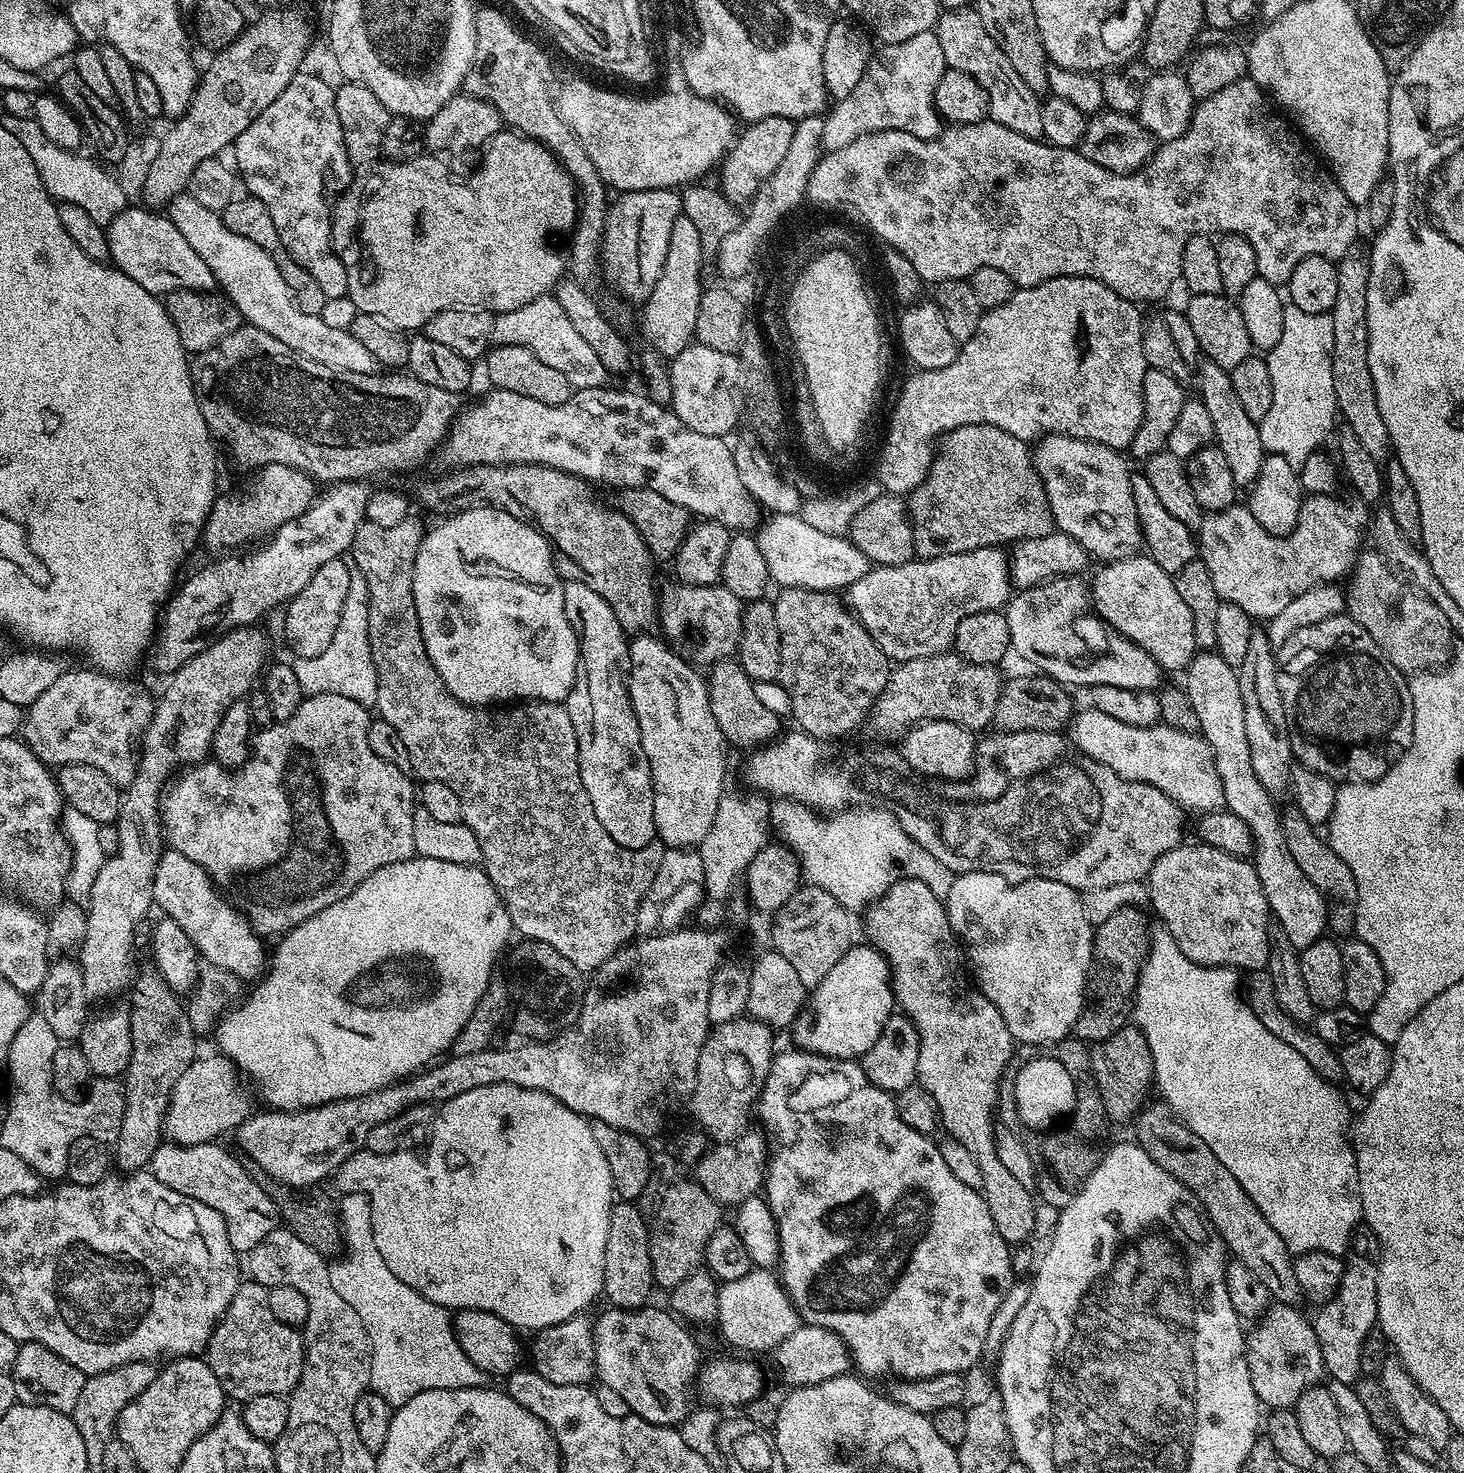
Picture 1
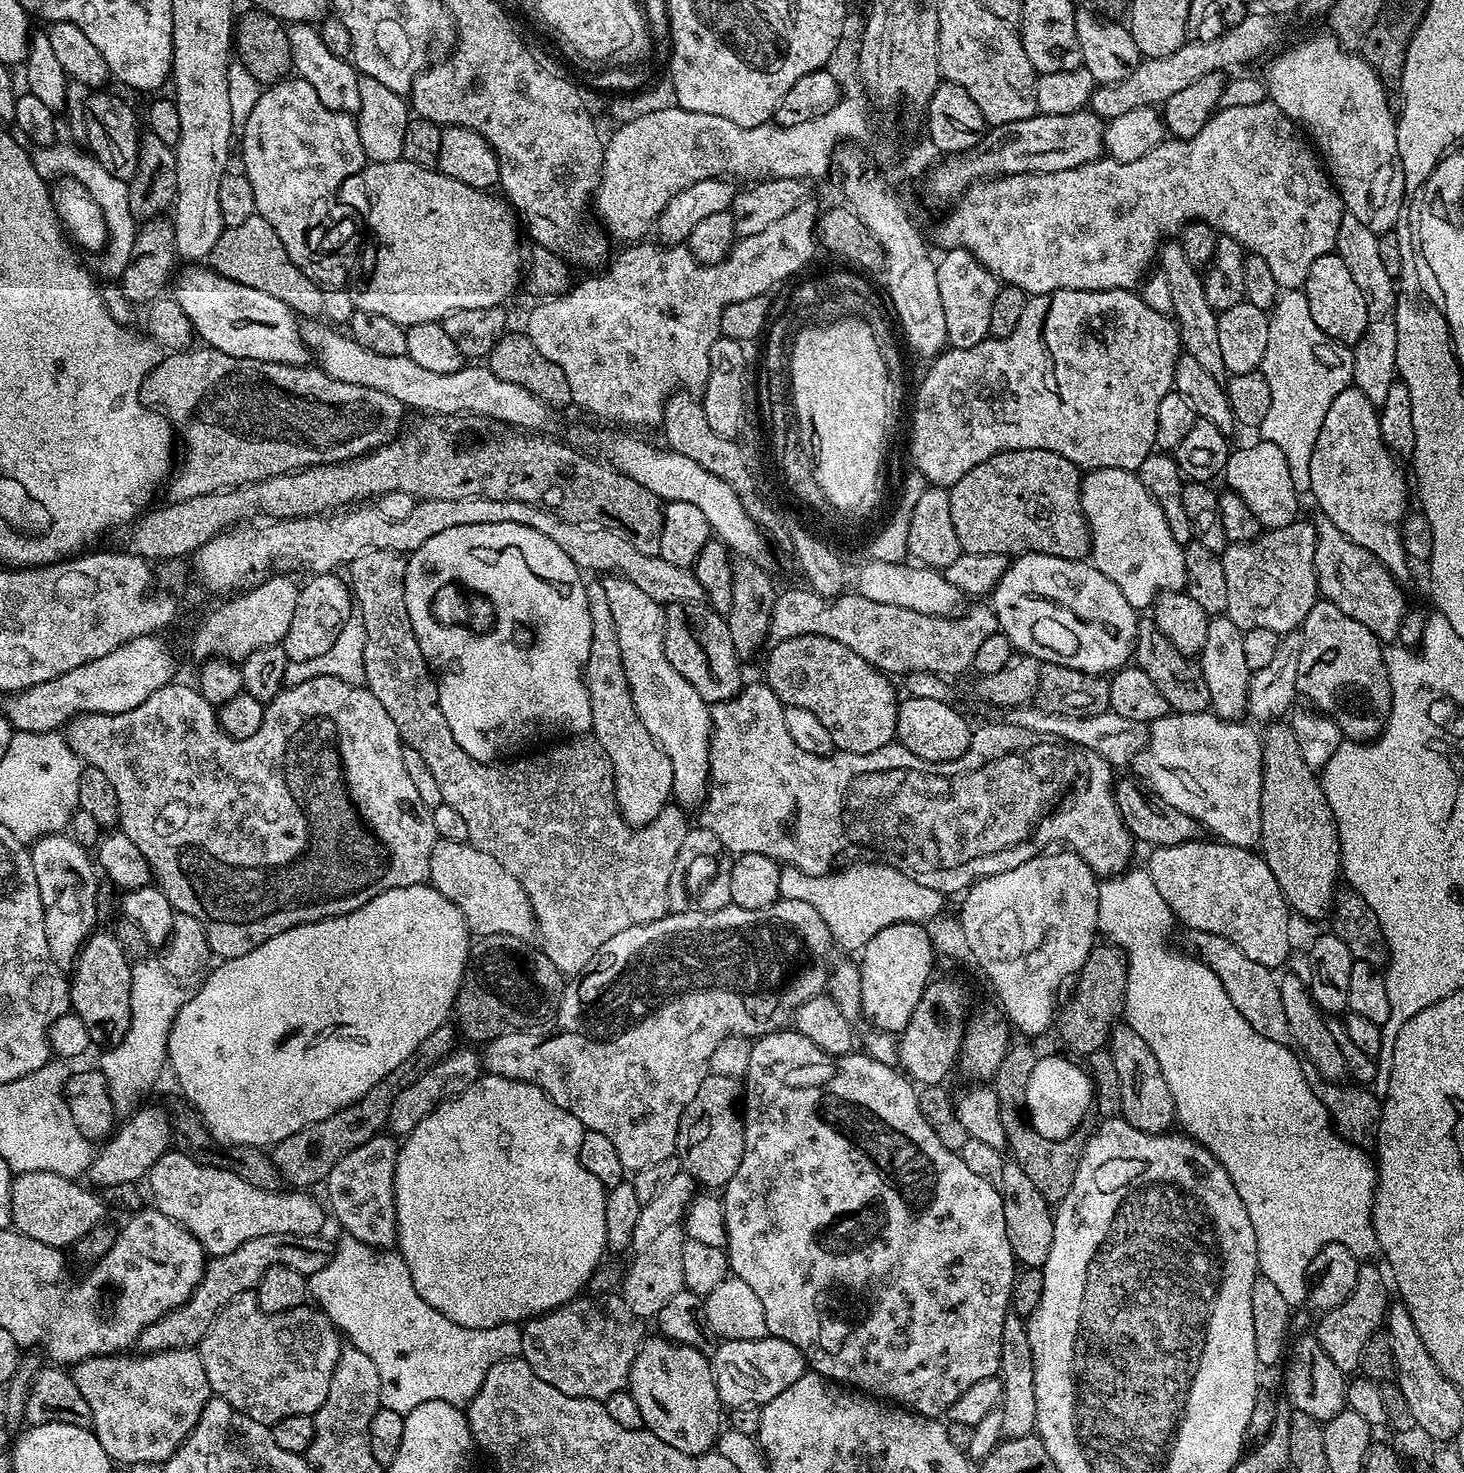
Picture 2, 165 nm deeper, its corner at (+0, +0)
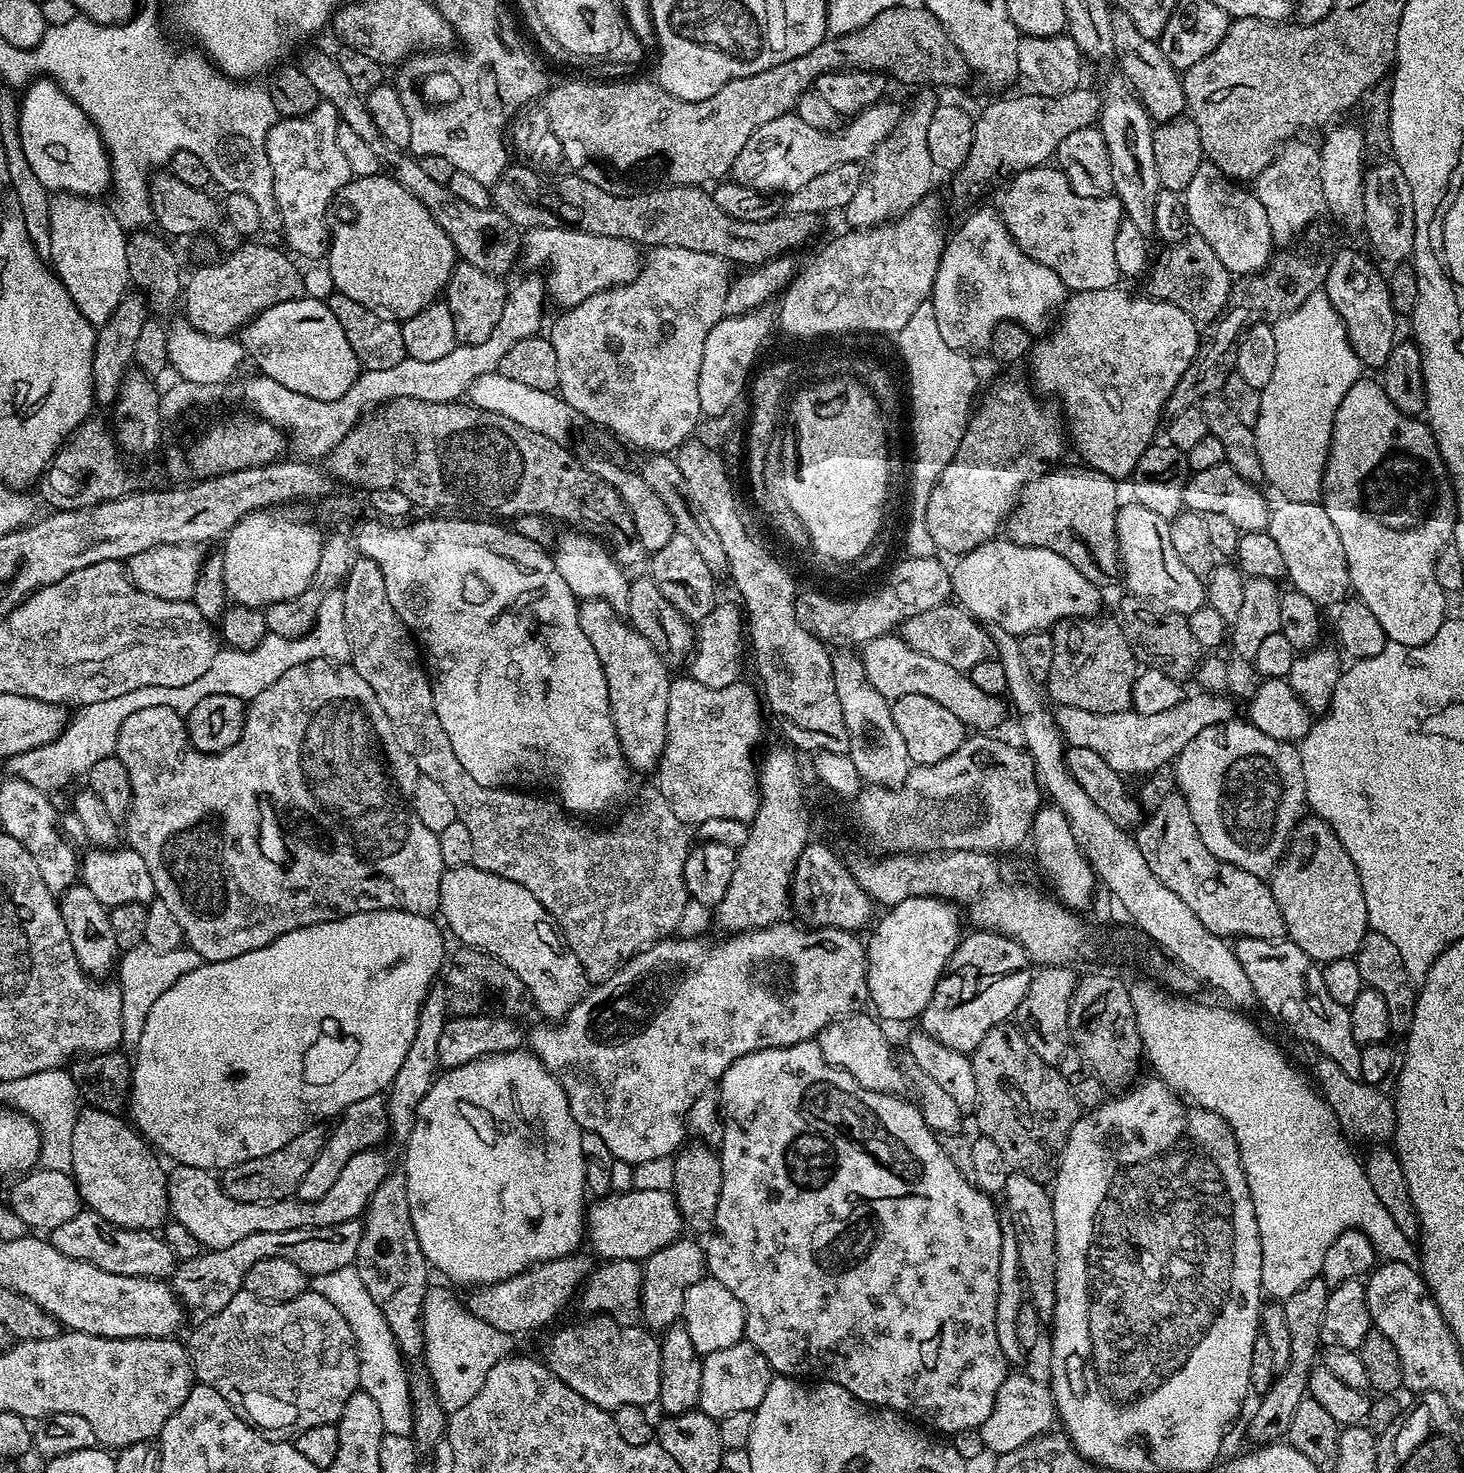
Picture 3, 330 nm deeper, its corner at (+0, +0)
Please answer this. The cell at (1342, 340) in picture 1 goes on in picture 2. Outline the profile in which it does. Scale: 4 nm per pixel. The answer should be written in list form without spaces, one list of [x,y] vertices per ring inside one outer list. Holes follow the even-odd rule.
[[[1345,214],[1340,223],[1338,238],[1334,249],[1335,255],[1350,266],[1350,274],[1354,274],[1354,282],[1366,290],[1366,295],[1374,305],[1368,314],[1368,330],[1355,345],[1351,353],[1352,378],[1351,383],[1370,398],[1370,402],[1379,406],[1386,402],[1386,394],[1390,390],[1393,380],[1397,379],[1396,370],[1396,322],[1390,315],[1389,308],[1394,300],[1394,278],[1386,274],[1382,266],[1382,258],[1378,254],[1380,236],[1370,231],[1358,218]],[[1392,284],[1392,288],[1391,288]],[[1388,308],[1388,312],[1387,312]]]

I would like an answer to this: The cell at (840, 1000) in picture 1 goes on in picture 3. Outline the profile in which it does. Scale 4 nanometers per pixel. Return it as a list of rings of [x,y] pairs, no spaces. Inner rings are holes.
[[[919,896],[918,898],[906,898],[906,902],[898,902],[891,905],[887,909],[888,912],[884,917],[875,921],[874,927],[871,929],[872,937],[867,937],[866,951],[868,953],[868,998],[871,1007],[874,1009],[875,1015],[879,1017],[881,1021],[887,1022],[887,1020],[912,1020],[915,1021],[926,1010],[926,1006],[930,1002],[930,998],[934,994],[934,986],[938,986],[940,976],[944,972],[944,967],[948,964],[948,959],[954,954],[954,950],[960,944],[962,939],[962,931],[960,932],[960,920],[962,924],[962,916],[958,911],[957,905],[947,901],[939,900],[937,896]]]

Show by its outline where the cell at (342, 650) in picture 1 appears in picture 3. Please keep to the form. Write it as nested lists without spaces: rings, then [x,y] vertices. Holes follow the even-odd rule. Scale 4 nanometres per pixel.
[[[340,590],[325,591],[320,612],[316,615],[316,623],[304,637],[291,640],[269,634],[258,642],[254,650],[238,650],[227,646],[216,653],[214,662],[202,678],[194,678],[186,686],[171,688],[170,686],[138,686],[138,690],[126,690],[126,694],[118,694],[118,698],[106,698],[106,702],[94,702],[83,705],[80,712],[71,717],[60,737],[34,750],[26,750],[24,754],[11,757],[11,775],[25,780],[30,786],[45,790],[60,788],[71,776],[83,777],[94,762],[113,755],[116,751],[116,735],[122,730],[122,722],[134,714],[134,710],[146,710],[146,706],[166,706],[175,712],[187,714],[191,708],[198,706],[202,698],[210,698],[210,694],[234,694],[234,698],[250,702],[262,690],[274,686],[286,670],[293,666],[302,666],[302,662],[311,660],[335,660],[344,662],[351,657],[348,631],[346,630],[346,614],[344,613],[344,594]]]

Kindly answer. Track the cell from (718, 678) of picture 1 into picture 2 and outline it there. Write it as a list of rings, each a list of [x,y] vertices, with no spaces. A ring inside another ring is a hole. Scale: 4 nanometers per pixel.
[[[707,603],[669,604],[664,612],[664,653],[670,666],[702,694],[709,706],[729,700],[739,694],[741,657],[734,650],[728,621],[721,613],[713,612]]]

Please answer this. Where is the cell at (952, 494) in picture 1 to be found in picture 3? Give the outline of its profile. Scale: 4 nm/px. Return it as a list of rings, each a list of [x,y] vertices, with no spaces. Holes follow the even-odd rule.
[[[1057,466],[1027,484],[1008,515],[1007,539],[1018,546],[1054,550],[1054,554],[1062,554],[1078,574],[1097,586],[1119,581],[1122,569],[1116,515],[1120,512],[1122,500],[1116,497],[1117,481],[1087,466],[1064,467]]]

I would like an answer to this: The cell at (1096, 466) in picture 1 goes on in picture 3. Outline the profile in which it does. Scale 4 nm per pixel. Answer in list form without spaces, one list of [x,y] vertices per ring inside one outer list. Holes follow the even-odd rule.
[[[1124,502],[1120,505],[1120,512],[1116,515],[1116,537],[1120,547],[1120,566],[1122,569],[1123,583],[1128,583],[1128,588],[1133,597],[1143,600],[1157,609],[1166,612],[1176,612],[1180,616],[1191,616],[1194,610],[1205,607],[1206,584],[1203,579],[1190,574],[1190,569],[1178,559],[1174,545],[1170,543],[1170,526],[1154,510],[1146,510],[1146,506],[1135,502]]]

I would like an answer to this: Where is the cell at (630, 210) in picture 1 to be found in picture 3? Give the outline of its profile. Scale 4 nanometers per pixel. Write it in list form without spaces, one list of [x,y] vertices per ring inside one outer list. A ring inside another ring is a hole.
[[[888,103],[872,104],[866,110],[857,112],[839,130],[831,132],[818,130],[809,123],[802,122],[802,118],[795,114],[774,118],[774,122],[766,122],[766,126],[758,126],[758,130],[754,130],[754,134],[750,134],[746,146],[742,146],[742,154],[738,154],[738,158],[734,158],[734,166],[730,173],[731,179],[735,183],[765,194],[787,194],[798,190],[798,186],[806,186],[806,182],[810,182],[810,178],[814,178],[818,174],[826,174],[826,170],[830,170],[830,166],[860,164],[867,161],[874,149],[897,126],[898,112],[896,114],[895,106]]]

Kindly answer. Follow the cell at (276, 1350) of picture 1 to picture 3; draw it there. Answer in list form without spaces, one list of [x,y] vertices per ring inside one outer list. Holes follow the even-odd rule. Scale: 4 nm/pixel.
[[[242,1290],[238,1294],[234,1294],[234,1298],[230,1298],[230,1302],[226,1302],[226,1306],[222,1306],[222,1310],[218,1310],[218,1314],[214,1314],[214,1318],[196,1324],[193,1329],[192,1337],[186,1340],[186,1347],[188,1356],[192,1359],[192,1371],[195,1379],[201,1384],[218,1390],[218,1394],[222,1394],[222,1398],[226,1398],[226,1402],[230,1402],[233,1408],[243,1413],[257,1429],[263,1430],[265,1433],[289,1432],[289,1434],[295,1434],[302,1430],[310,1430],[310,1426],[335,1424],[340,1419],[342,1410],[346,1410],[346,1402],[350,1402],[350,1398],[360,1388],[360,1359],[354,1334],[350,1330],[346,1318],[342,1318],[342,1314],[338,1314],[338,1310],[334,1310],[332,1303],[326,1298],[322,1298],[322,1294],[317,1292],[309,1290],[290,1302],[271,1304]]]

